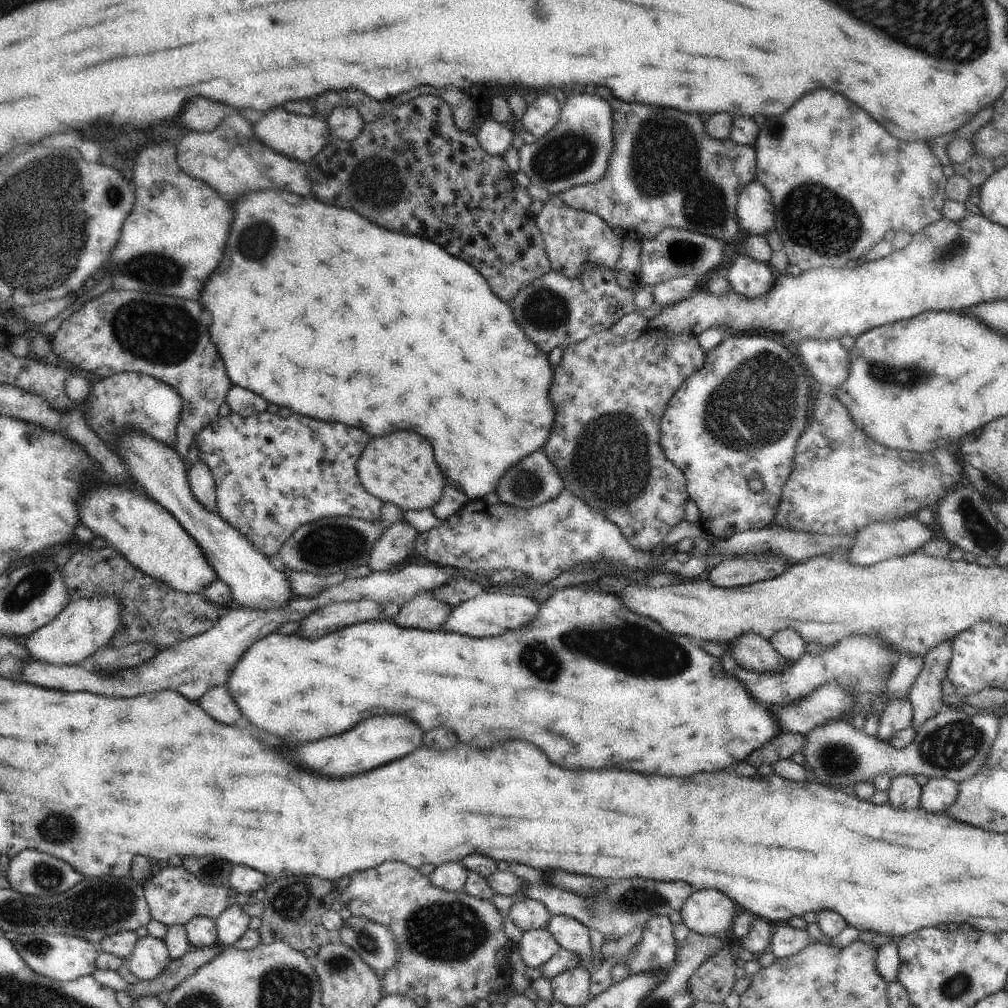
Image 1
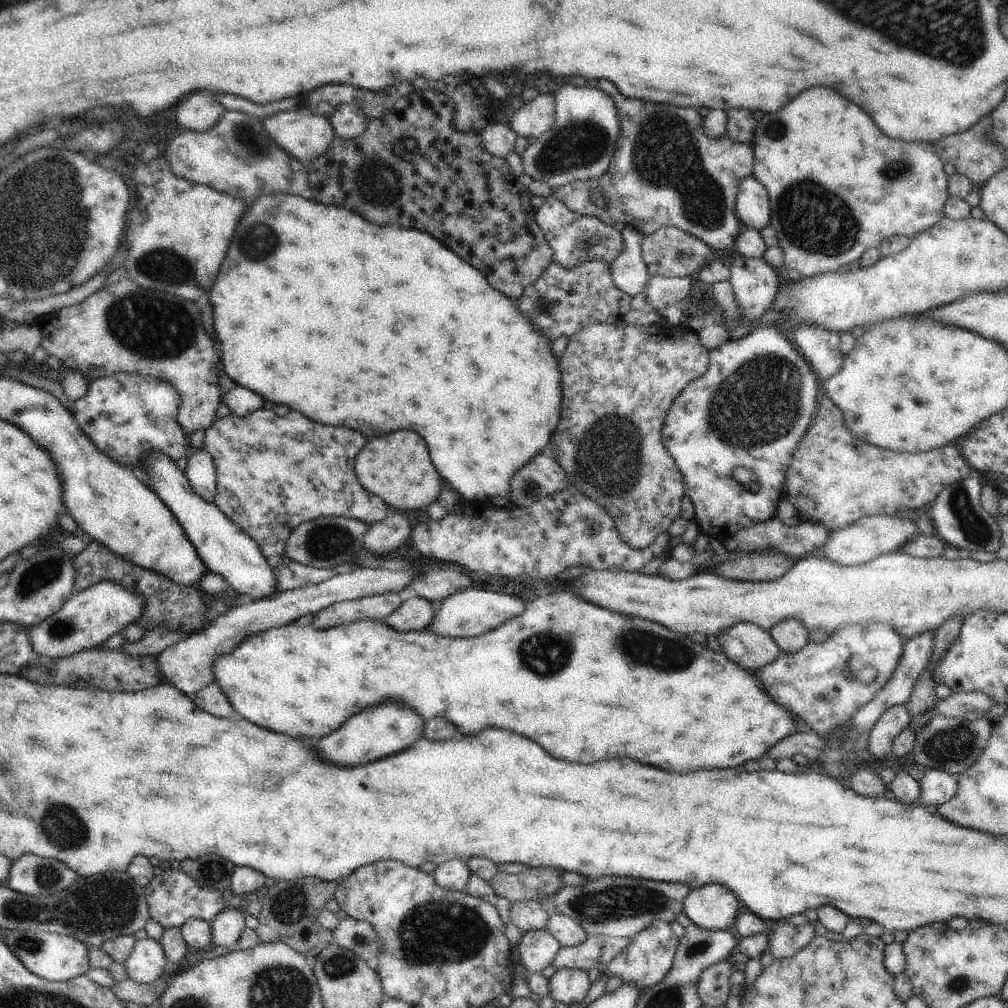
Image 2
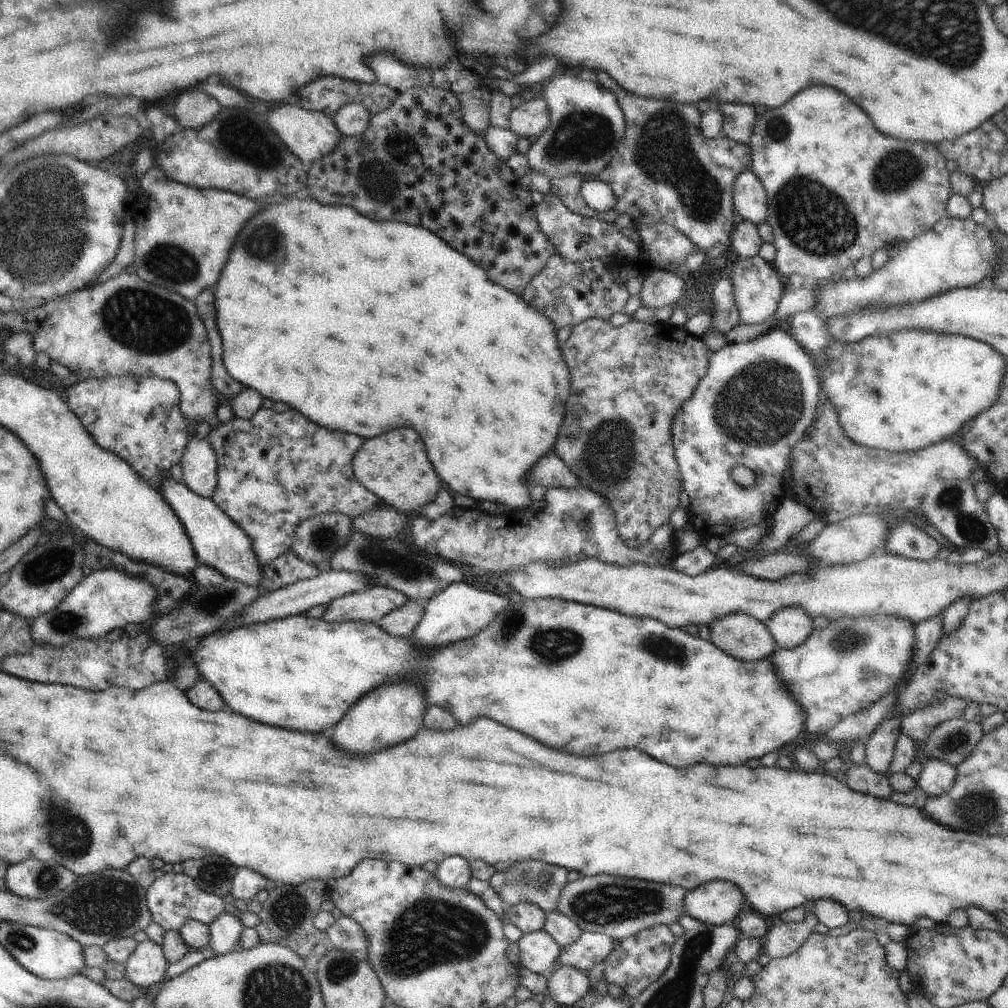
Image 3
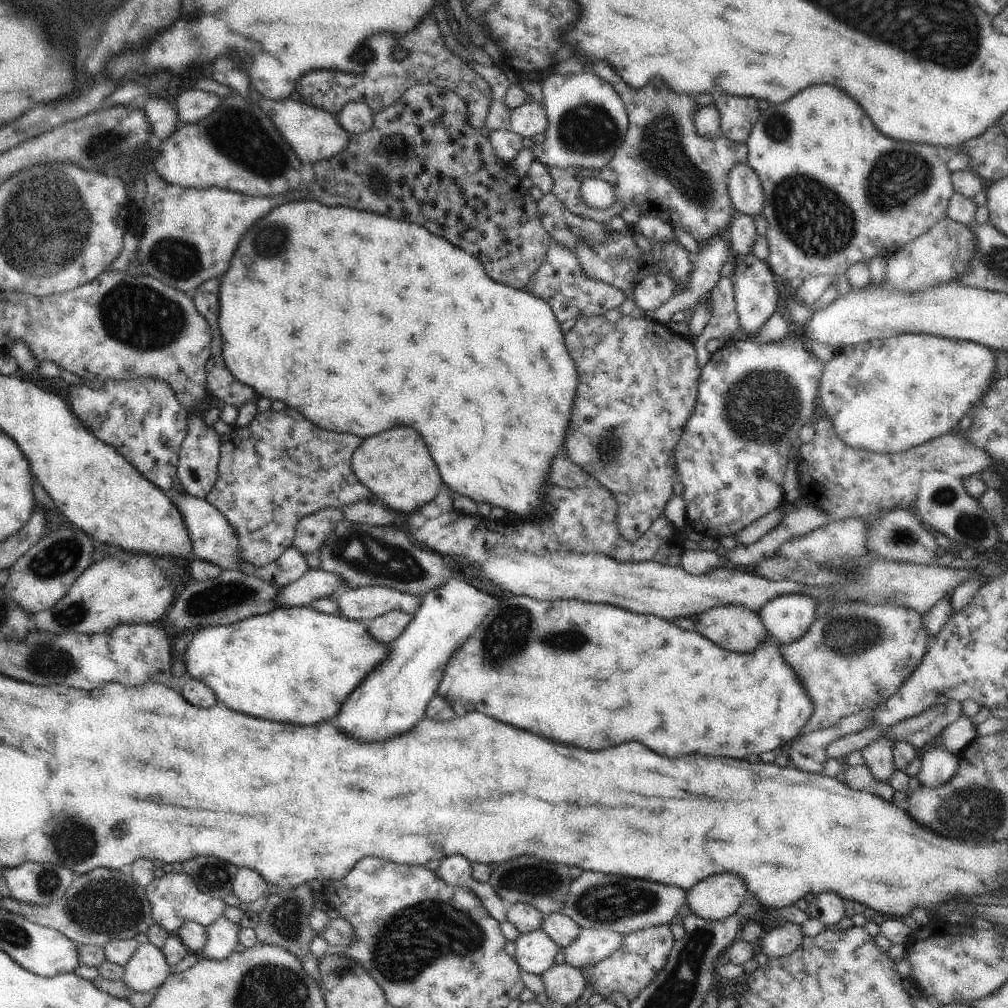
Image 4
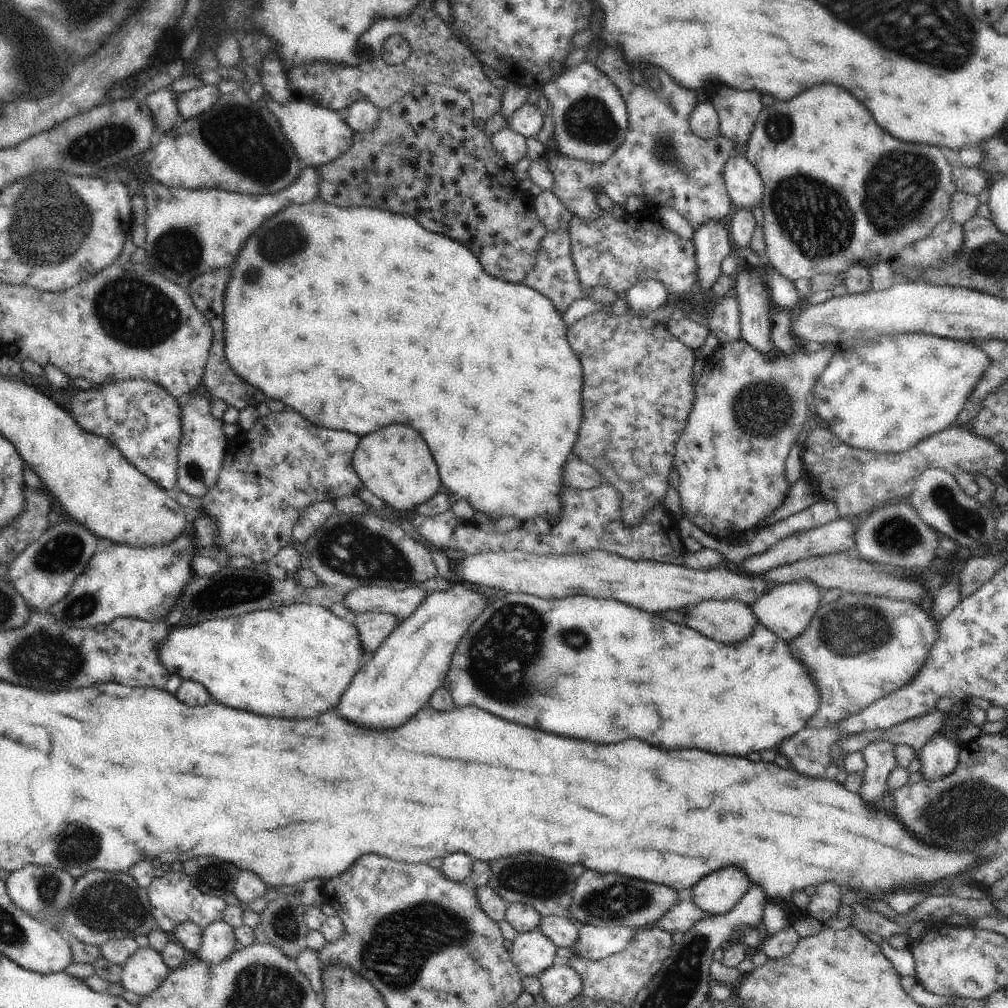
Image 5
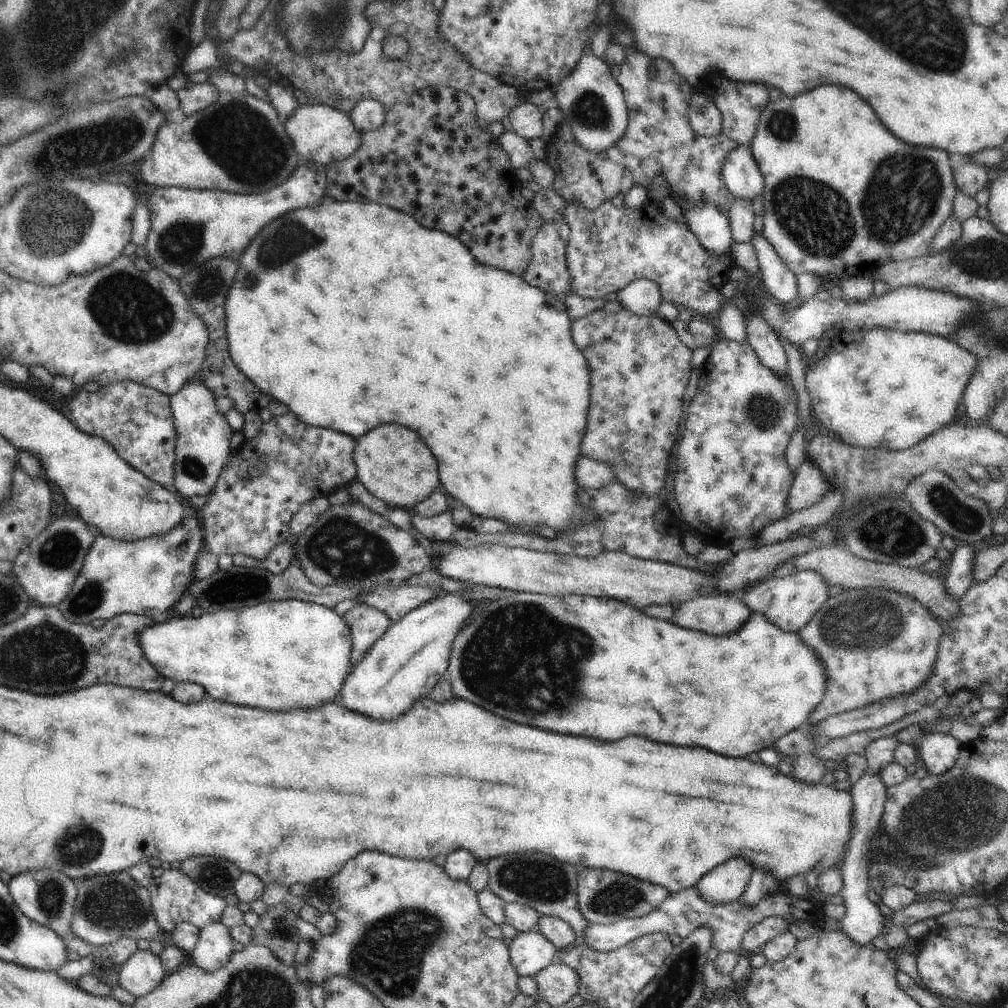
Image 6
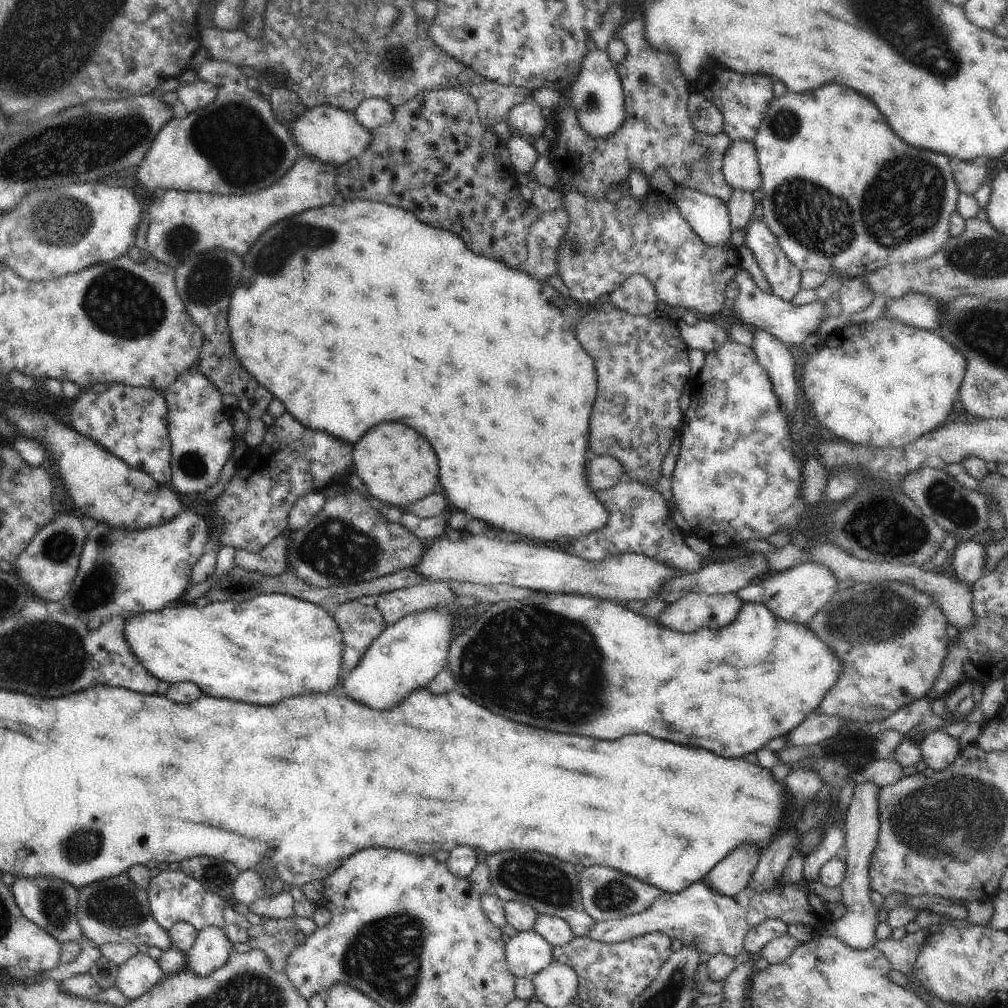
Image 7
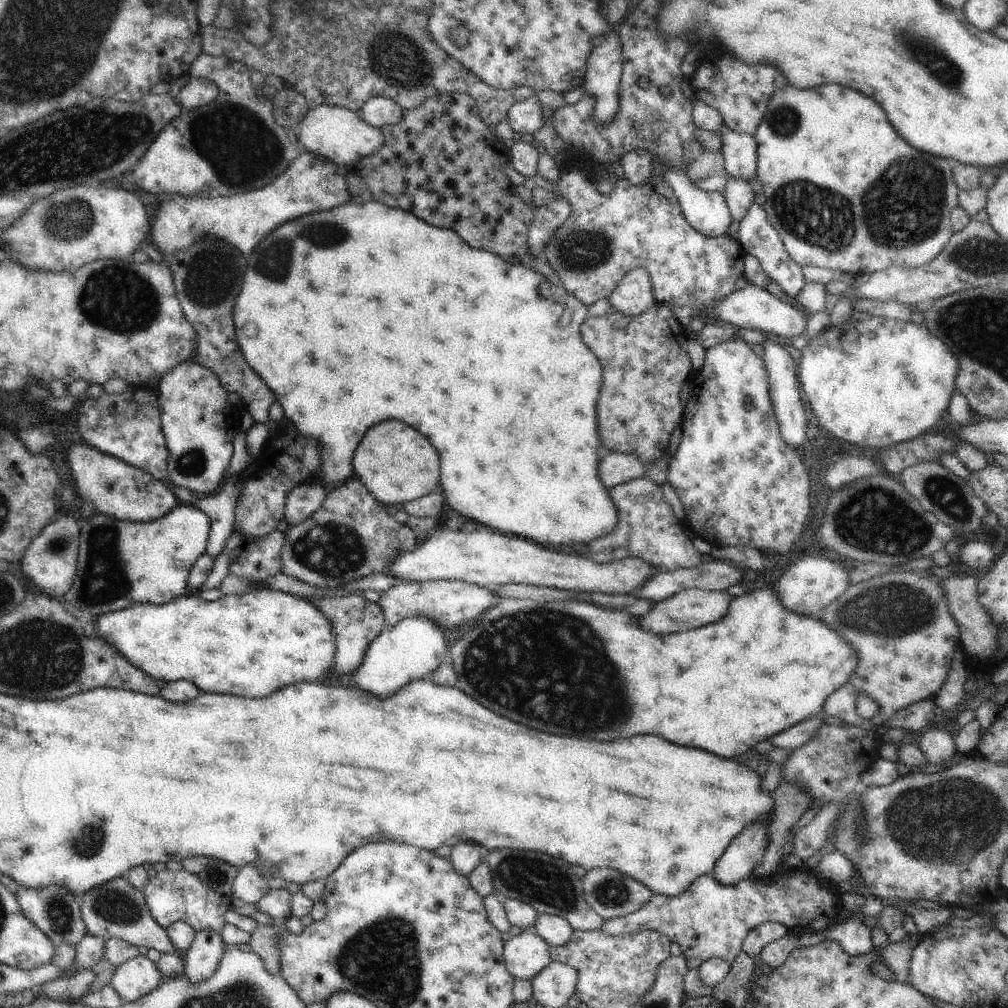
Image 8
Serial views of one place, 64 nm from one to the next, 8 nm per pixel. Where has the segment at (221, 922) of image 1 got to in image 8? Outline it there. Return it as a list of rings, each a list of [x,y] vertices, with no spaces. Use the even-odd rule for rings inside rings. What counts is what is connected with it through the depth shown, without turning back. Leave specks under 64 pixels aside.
[[[201,930],[196,933],[190,948],[184,955],[184,976],[190,978],[194,984],[208,980],[224,956],[226,942],[222,940],[220,932]]]

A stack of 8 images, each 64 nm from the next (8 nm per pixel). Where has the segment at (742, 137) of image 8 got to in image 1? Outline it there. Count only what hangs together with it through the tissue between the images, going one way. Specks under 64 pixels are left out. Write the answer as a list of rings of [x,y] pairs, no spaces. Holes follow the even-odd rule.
[[[760,181],[752,182],[742,190],[736,210],[739,225],[750,235],[768,239],[776,231],[772,196]]]

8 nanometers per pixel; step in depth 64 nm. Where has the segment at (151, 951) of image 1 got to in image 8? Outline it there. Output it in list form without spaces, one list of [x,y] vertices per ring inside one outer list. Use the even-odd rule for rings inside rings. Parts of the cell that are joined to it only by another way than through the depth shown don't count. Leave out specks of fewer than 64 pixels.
[[[139,954],[117,967],[110,985],[122,996],[124,1003],[130,1003],[150,994],[162,980],[157,963]]]

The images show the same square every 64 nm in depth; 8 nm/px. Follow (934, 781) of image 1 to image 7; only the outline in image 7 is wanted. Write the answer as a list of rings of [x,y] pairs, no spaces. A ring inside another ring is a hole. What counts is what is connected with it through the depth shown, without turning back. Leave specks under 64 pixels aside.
[[[934,731],[919,740],[922,767],[932,768],[934,772],[946,770],[961,751],[958,739],[945,731]]]

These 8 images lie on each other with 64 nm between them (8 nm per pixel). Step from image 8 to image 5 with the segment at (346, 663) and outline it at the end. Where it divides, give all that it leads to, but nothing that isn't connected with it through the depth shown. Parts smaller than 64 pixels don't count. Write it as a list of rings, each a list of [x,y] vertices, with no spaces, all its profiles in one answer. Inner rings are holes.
[[[366,612],[355,617],[351,616],[350,619],[358,628],[362,650],[368,656],[374,654],[374,651],[382,646],[382,642],[386,642],[386,638],[402,624],[398,616],[390,613]]]

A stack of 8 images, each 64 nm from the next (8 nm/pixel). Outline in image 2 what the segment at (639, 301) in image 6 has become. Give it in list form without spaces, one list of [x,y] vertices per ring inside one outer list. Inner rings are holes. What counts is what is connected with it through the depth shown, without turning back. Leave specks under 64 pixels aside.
[[[654,276],[649,279],[644,290],[648,307],[660,310],[666,306],[679,306],[682,300],[689,297],[692,280],[697,280],[696,276],[668,278]]]

